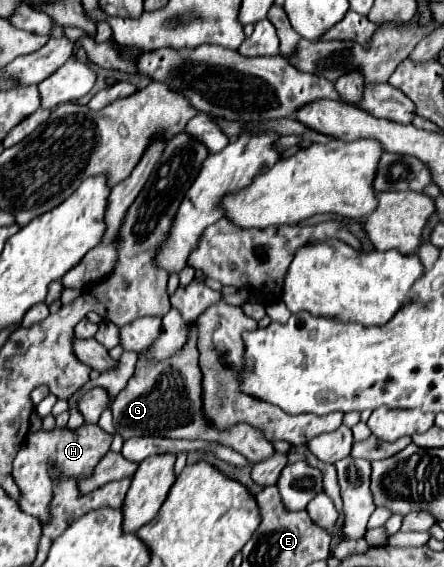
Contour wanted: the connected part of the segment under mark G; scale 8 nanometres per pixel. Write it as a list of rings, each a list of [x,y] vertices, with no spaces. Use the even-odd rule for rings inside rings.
[[[191,325],[191,335],[187,345],[177,351],[171,359],[161,363],[147,363],[141,359],[135,367],[133,377],[129,379],[127,387],[115,397],[111,403],[113,425],[115,433],[123,437],[123,441],[131,437],[173,437],[173,439],[201,439],[201,441],[219,441],[221,445],[231,445],[231,449],[239,449],[251,465],[271,457],[275,449],[263,437],[263,433],[247,423],[233,425],[231,429],[215,429],[203,415],[201,407],[201,369],[197,365],[199,351],[197,351],[197,327]]]

